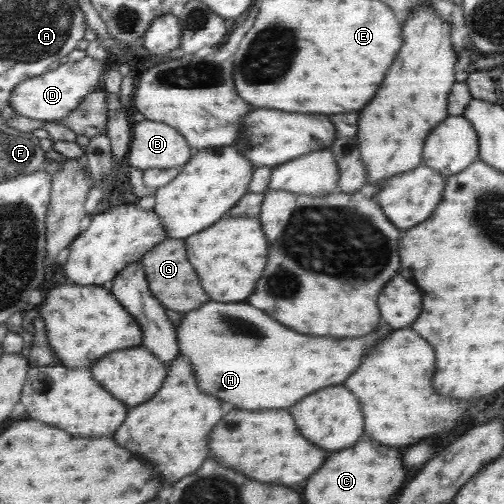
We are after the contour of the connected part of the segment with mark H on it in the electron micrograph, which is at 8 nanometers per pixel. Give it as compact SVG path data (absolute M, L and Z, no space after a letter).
M207 302L207 306L199 306L199 310L184 313L185 316L176 327L180 352L188 358L195 371L198 389L203 394L214 396L220 402L229 402L235 408L243 410L261 410L261 408L287 408L301 400L303 396L311 394L323 387L339 385L355 370L363 350L389 332L389 328L379 328L363 338L315 338L297 334L294 330L287 330L279 322L267 314L263 314L249 302L233 303Z

